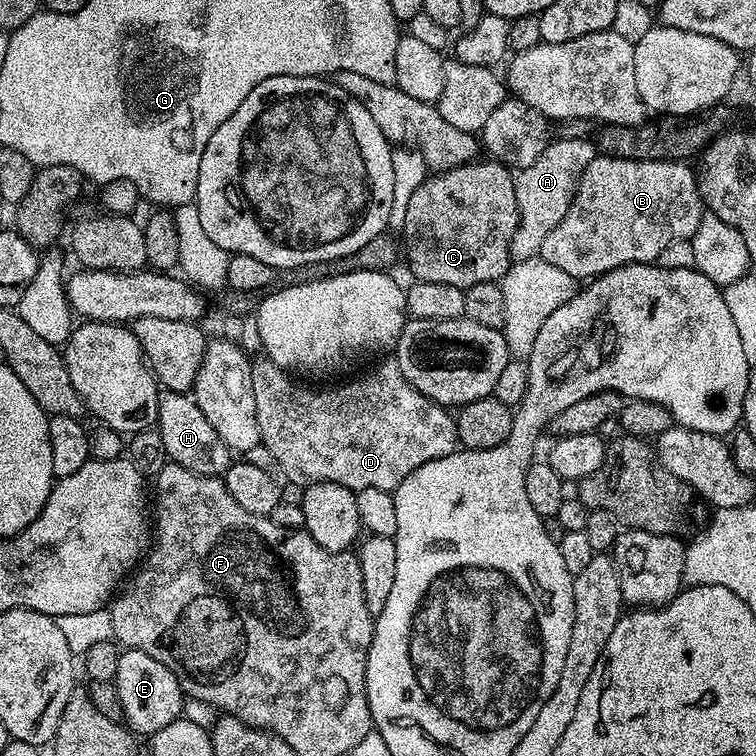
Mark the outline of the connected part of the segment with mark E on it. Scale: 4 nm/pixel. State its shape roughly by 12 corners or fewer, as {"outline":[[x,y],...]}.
{"outline":[[124,648],[114,681],[123,723],[151,738],[181,719],[178,678]]}

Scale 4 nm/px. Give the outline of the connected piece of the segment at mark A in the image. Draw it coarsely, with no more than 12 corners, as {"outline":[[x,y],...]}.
{"outline":[[553,139],[515,173],[513,261],[540,255],[597,155]]}

